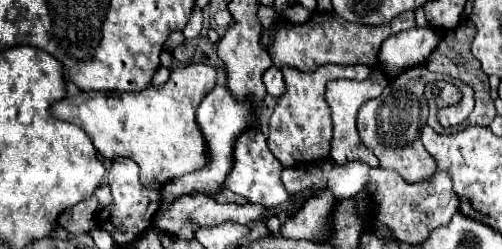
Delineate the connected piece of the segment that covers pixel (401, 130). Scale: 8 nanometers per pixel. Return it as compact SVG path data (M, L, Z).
M422 65L422 67L404 71L400 77L390 79L390 83L384 87L382 95L364 103L358 111L360 139L378 157L380 169L396 171L406 183L416 183L416 181L428 179L436 171L436 159L424 149L424 145L420 141L420 131L426 125L426 117L428 117L428 101L424 97L424 87L428 83L436 83L440 79L446 79L446 81L458 85L462 89L464 105L474 105L474 91L470 87L466 87L462 81L432 73Z

